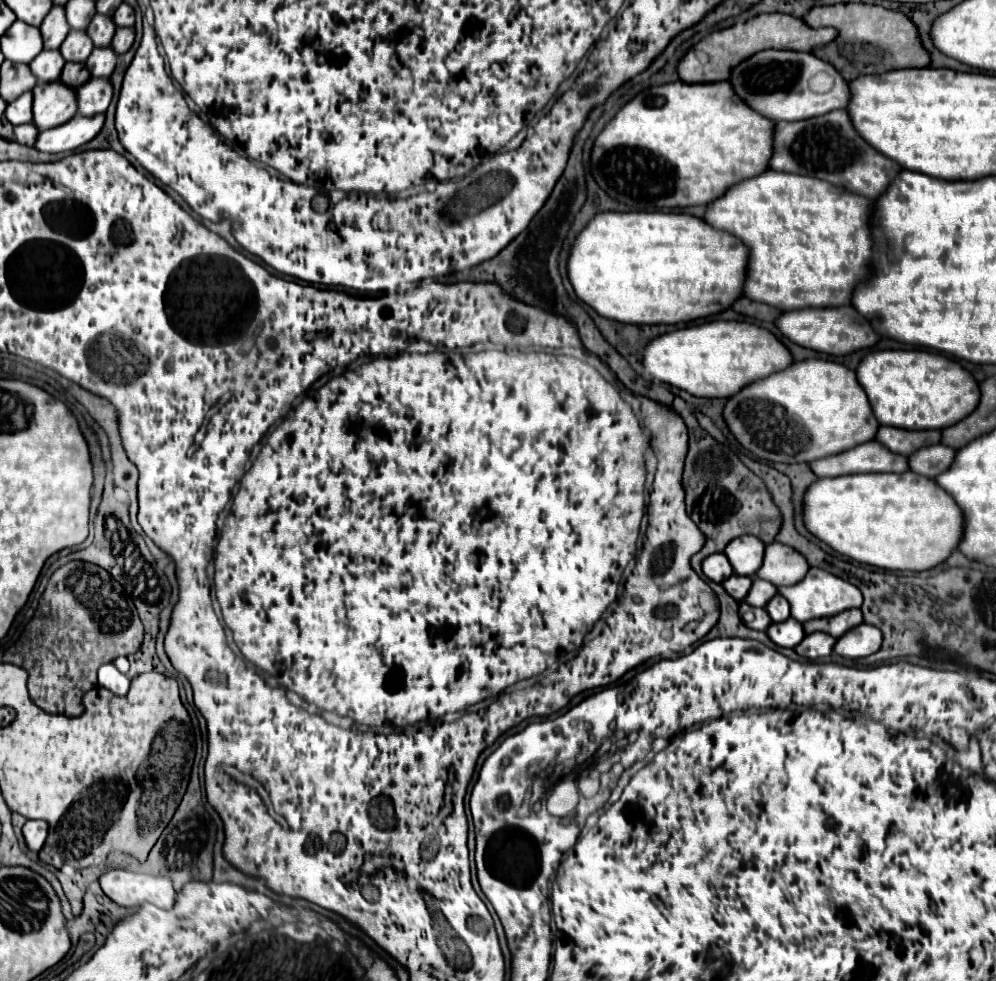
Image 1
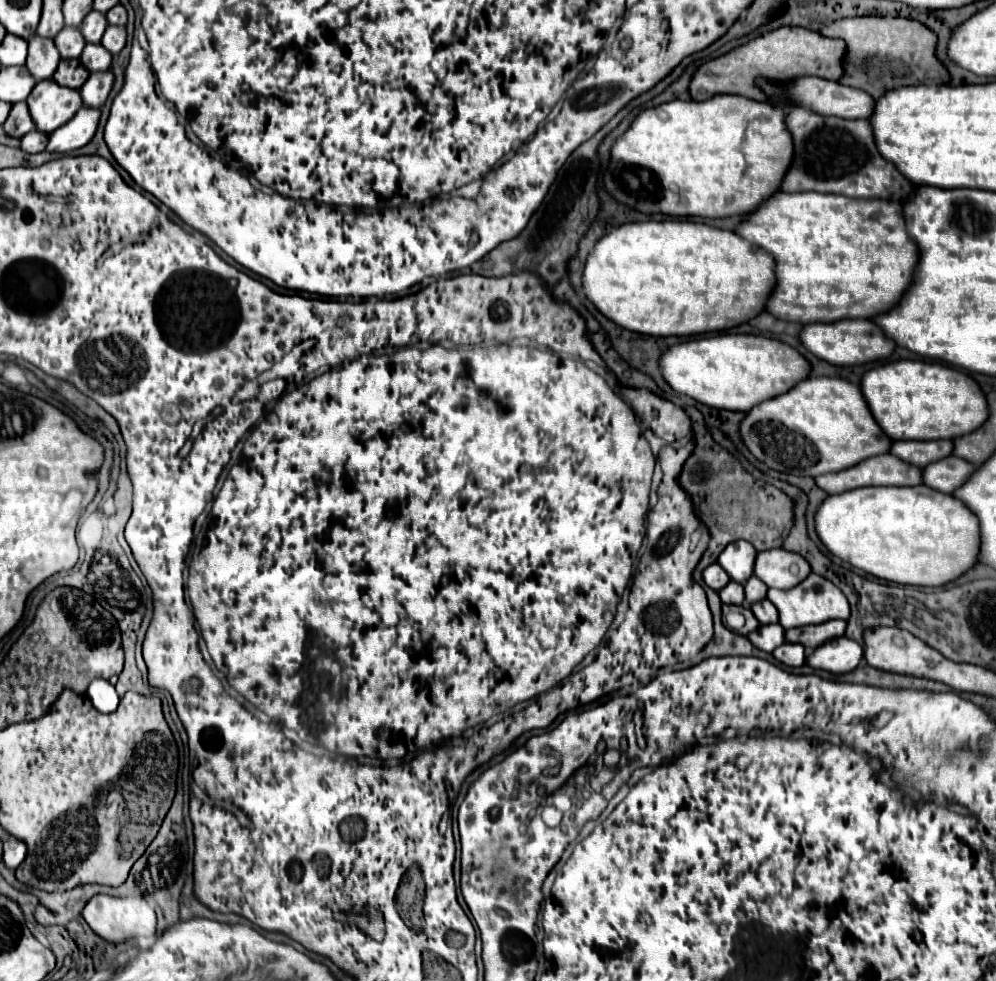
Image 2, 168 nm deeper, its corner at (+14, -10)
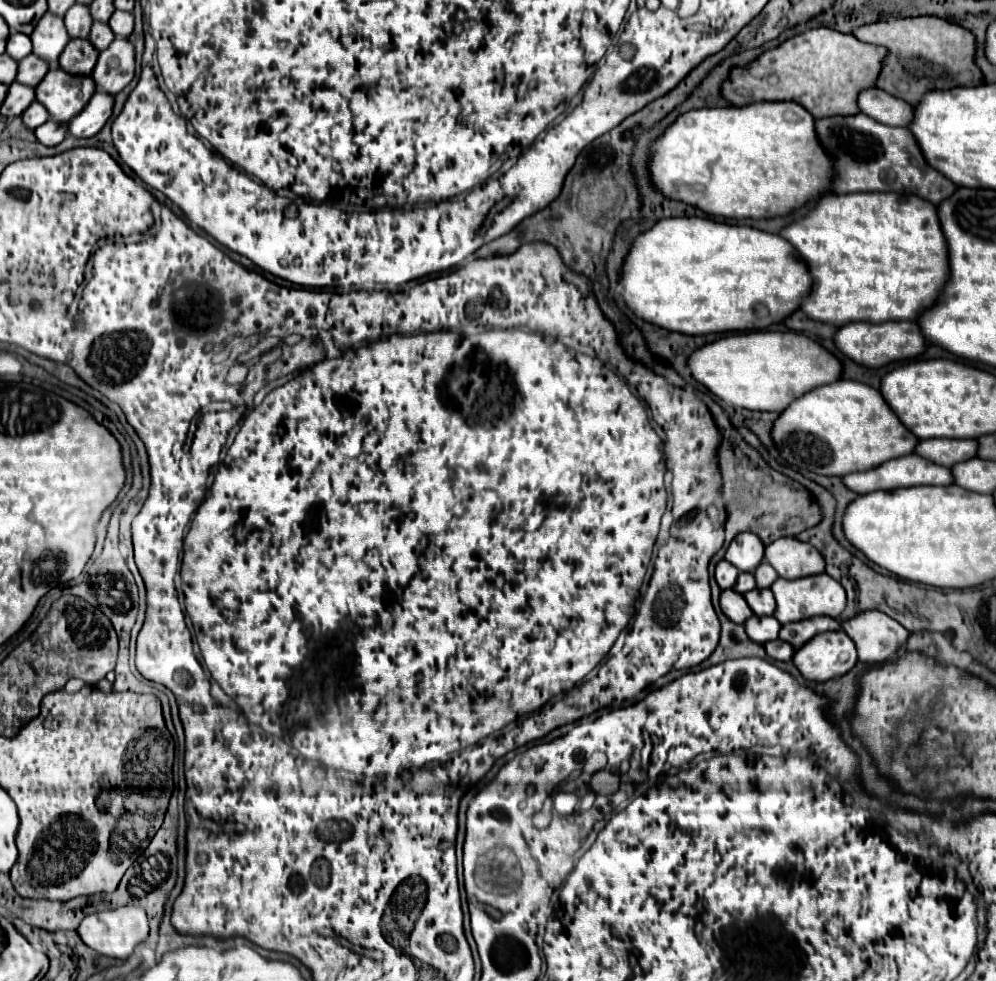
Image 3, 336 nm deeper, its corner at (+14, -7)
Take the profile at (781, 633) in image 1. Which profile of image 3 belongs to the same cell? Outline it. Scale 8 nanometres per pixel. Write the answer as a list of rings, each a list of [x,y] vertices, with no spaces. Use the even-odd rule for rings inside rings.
[[[752,615],[746,621],[744,627],[746,627],[746,633],[750,635],[750,639],[754,639],[760,645],[764,645],[768,641],[778,639],[778,631],[780,631],[782,625],[774,617],[758,617],[758,615]]]

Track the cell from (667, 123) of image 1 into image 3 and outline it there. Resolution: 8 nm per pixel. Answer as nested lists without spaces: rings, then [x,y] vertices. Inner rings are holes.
[[[766,101],[766,103],[744,105],[744,107],[704,107],[704,109],[692,109],[678,115],[676,121],[670,123],[664,129],[664,133],[650,143],[648,171],[650,171],[650,183],[668,199],[682,201],[704,213],[726,217],[726,219],[762,219],[762,217],[770,219],[770,217],[790,213],[792,209],[804,205],[812,197],[826,195],[826,191],[822,191],[822,183],[826,183],[826,175],[830,175],[830,163],[826,163],[826,155],[822,155],[822,147],[818,147],[818,139],[814,139],[814,117],[804,107],[788,101]]]

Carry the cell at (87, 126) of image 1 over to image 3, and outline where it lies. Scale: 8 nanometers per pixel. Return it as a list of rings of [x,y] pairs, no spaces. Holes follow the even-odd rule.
[[[96,91],[88,105],[68,123],[68,133],[80,139],[94,137],[112,115],[112,103],[114,99],[110,95],[102,95],[102,91]]]

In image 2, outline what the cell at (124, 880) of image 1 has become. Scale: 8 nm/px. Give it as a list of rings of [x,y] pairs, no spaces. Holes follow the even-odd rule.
[[[98,894],[86,904],[82,918],[94,930],[96,936],[100,936],[102,940],[112,942],[112,944],[122,944],[122,942],[128,942],[128,940],[138,938],[138,936],[152,938],[156,934],[156,914],[144,896],[112,898],[106,894]]]

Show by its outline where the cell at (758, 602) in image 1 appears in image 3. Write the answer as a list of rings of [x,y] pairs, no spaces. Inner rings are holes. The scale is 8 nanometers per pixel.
[[[760,563],[758,569],[754,571],[754,579],[756,579],[756,587],[758,589],[768,589],[776,579],[776,571],[772,571],[772,567],[768,563]]]

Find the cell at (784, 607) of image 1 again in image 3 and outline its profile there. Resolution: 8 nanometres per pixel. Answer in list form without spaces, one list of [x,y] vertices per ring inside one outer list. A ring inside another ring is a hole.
[[[758,589],[748,591],[744,595],[744,599],[746,599],[746,603],[750,605],[750,609],[758,617],[760,615],[774,615],[774,611],[776,611],[776,601],[774,601],[774,595],[772,595],[770,589],[766,589],[766,591],[758,591]]]

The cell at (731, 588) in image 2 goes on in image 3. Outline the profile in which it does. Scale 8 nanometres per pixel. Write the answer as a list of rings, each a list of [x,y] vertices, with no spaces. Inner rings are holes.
[[[740,573],[740,575],[738,575],[738,581],[736,581],[736,585],[734,585],[732,589],[734,589],[736,593],[740,593],[740,595],[752,591],[752,589],[754,589],[754,575],[752,575],[752,573]]]

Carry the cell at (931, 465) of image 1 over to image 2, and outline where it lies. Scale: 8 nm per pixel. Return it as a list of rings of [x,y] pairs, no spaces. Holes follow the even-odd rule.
[[[948,456],[924,468],[924,482],[934,490],[952,494],[954,490],[958,490],[958,486],[962,486],[962,482],[966,482],[970,470],[974,470],[974,464],[958,456]]]

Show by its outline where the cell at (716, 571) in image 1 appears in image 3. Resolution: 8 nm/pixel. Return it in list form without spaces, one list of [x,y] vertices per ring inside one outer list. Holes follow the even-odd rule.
[[[720,561],[716,565],[716,583],[720,585],[720,589],[730,589],[736,583],[738,577],[738,569],[734,565],[730,565],[728,561]]]

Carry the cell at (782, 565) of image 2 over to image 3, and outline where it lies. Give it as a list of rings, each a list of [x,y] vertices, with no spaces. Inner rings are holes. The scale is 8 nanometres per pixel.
[[[782,537],[766,545],[764,559],[782,579],[798,579],[824,571],[822,555],[808,543],[802,543],[794,537]]]

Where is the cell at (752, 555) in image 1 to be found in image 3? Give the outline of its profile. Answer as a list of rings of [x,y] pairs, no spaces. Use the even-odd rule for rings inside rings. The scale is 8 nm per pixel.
[[[740,533],[726,549],[724,559],[728,563],[732,563],[738,571],[746,571],[752,573],[754,567],[760,565],[764,557],[764,545],[758,537],[754,537],[752,533]]]

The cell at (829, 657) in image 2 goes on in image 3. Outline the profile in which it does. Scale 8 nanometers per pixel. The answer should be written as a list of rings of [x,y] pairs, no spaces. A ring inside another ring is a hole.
[[[840,629],[816,635],[794,653],[792,661],[806,679],[828,681],[846,675],[858,663],[858,655],[854,641]]]

